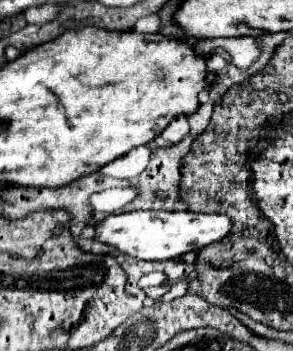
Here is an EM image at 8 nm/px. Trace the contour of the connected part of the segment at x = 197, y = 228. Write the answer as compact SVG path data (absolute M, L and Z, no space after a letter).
M128 211L108 215L102 223L94 225L94 239L118 249L120 253L144 259L164 261L180 257L188 251L202 249L230 233L230 219L220 213L194 213L194 211Z

